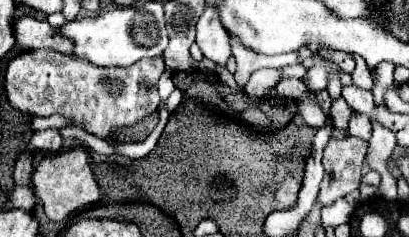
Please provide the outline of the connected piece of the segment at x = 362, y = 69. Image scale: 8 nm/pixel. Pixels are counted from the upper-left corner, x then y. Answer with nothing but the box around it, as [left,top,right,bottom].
[351,55,373,91]

